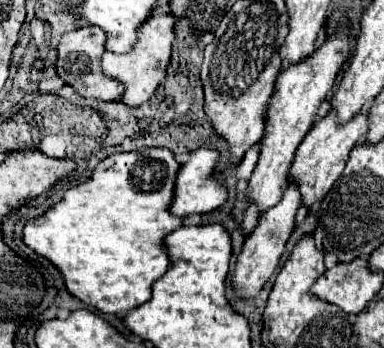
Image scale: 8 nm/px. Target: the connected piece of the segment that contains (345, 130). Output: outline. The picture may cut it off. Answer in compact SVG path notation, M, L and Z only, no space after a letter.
M330 113L308 131L308 135L304 137L304 141L300 143L300 147L296 151L296 157L290 167L290 175L288 175L288 181L298 185L298 191L302 195L302 205L312 209L314 203L318 203L326 197L330 187L340 179L352 147L366 139L366 131L368 131L366 113L356 115L350 123L340 125L340 127L336 125L336 115Z

